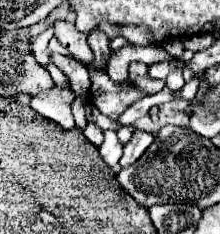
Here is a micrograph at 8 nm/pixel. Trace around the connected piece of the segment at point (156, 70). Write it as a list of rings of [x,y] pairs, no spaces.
[[[160,62],[160,64],[152,64],[148,68],[150,72],[150,78],[162,78],[166,80],[166,76],[170,74],[170,70],[174,70],[178,66],[178,62]]]

